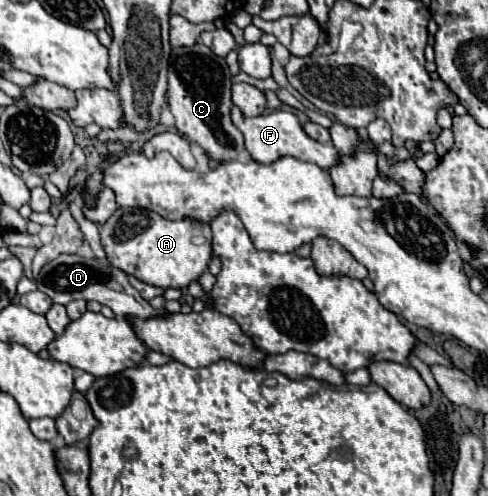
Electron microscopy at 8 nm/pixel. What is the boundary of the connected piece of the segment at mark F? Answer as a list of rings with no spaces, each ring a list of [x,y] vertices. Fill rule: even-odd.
[[[232,109],[232,121],[240,129],[240,133],[244,135],[244,143],[246,143],[246,149],[250,151],[252,159],[258,163],[272,163],[284,155],[290,155],[300,161],[314,163],[320,169],[330,169],[340,159],[340,153],[334,149],[332,143],[324,145],[324,143],[310,139],[302,131],[296,115],[290,111],[274,111],[274,113],[258,115],[258,117],[242,117],[242,113],[238,113],[238,109]]]

